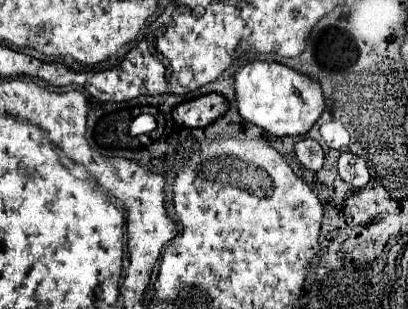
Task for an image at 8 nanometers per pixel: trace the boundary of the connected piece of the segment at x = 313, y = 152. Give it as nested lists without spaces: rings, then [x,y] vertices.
[[[301,139],[295,143],[295,153],[299,163],[309,171],[319,171],[323,167],[323,149],[315,139]]]

